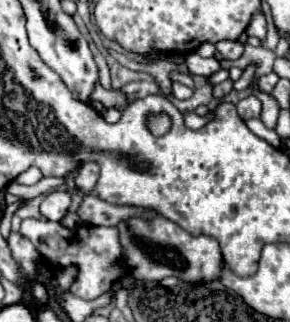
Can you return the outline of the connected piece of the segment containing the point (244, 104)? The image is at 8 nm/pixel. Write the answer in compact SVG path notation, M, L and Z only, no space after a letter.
M248 96L248 98L240 100L240 102L236 104L236 108L238 108L238 114L240 114L244 120L248 120L248 118L258 118L258 116L260 116L262 104L260 104L260 100L258 100L256 96Z

